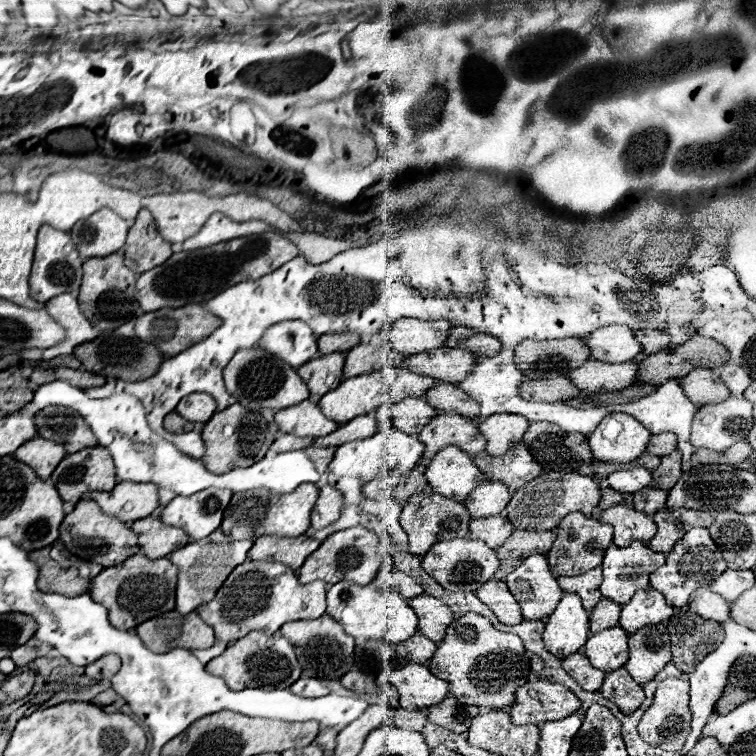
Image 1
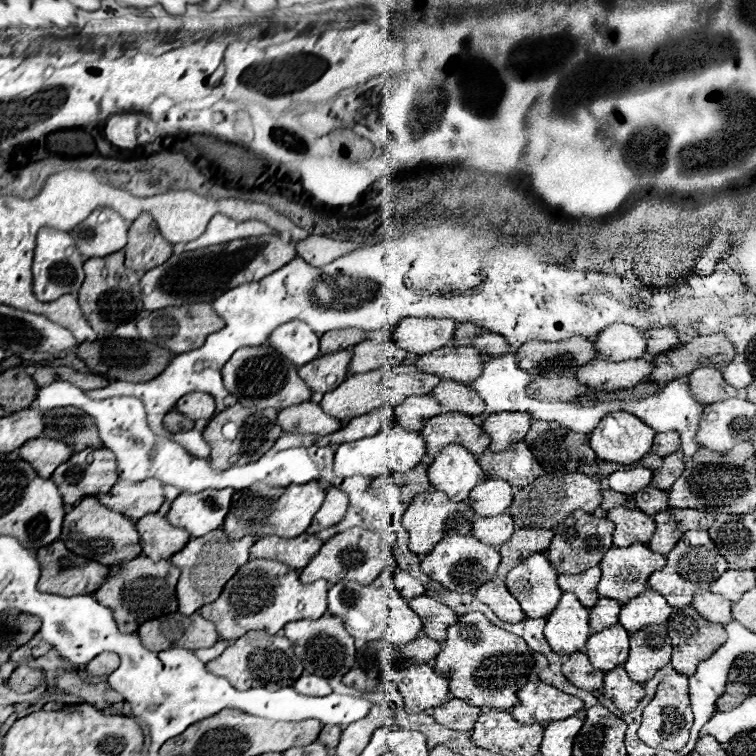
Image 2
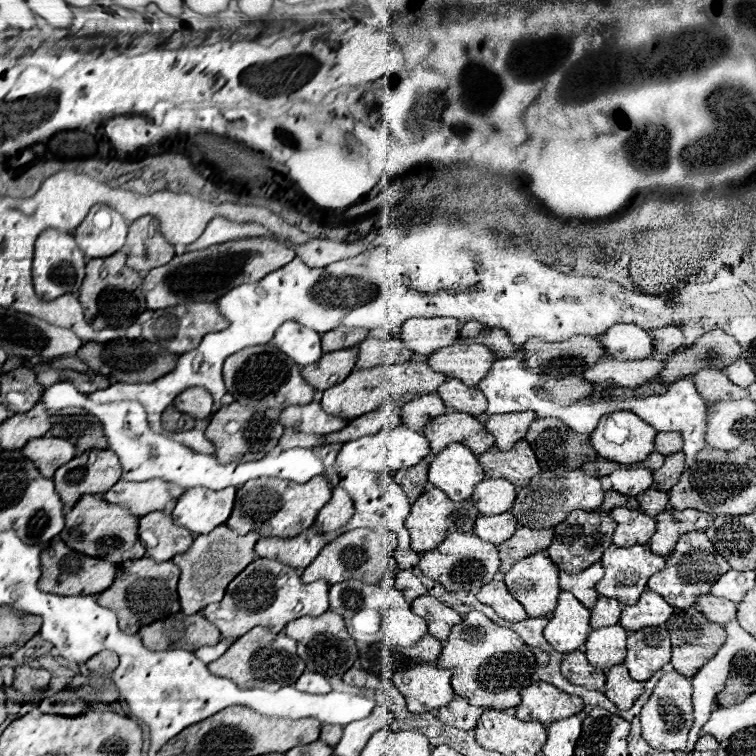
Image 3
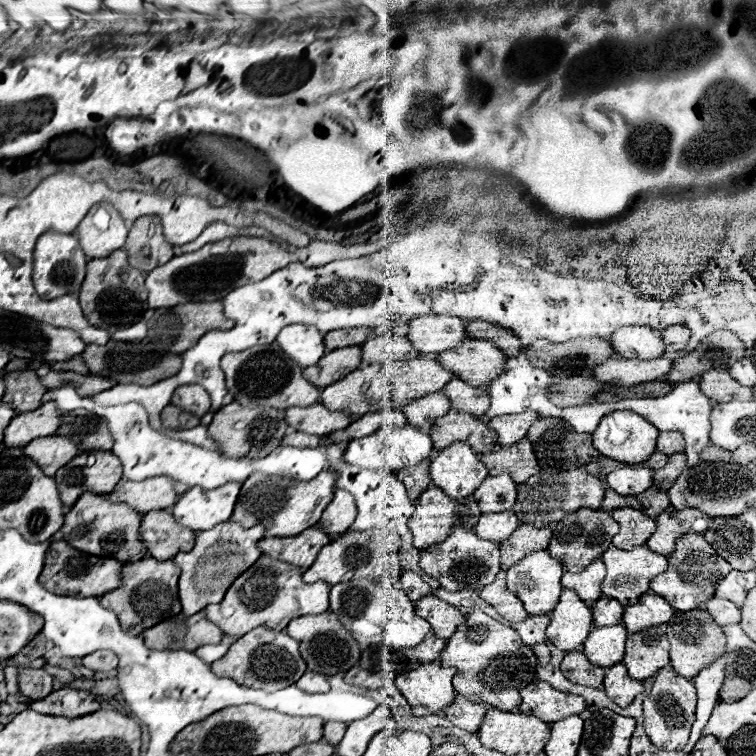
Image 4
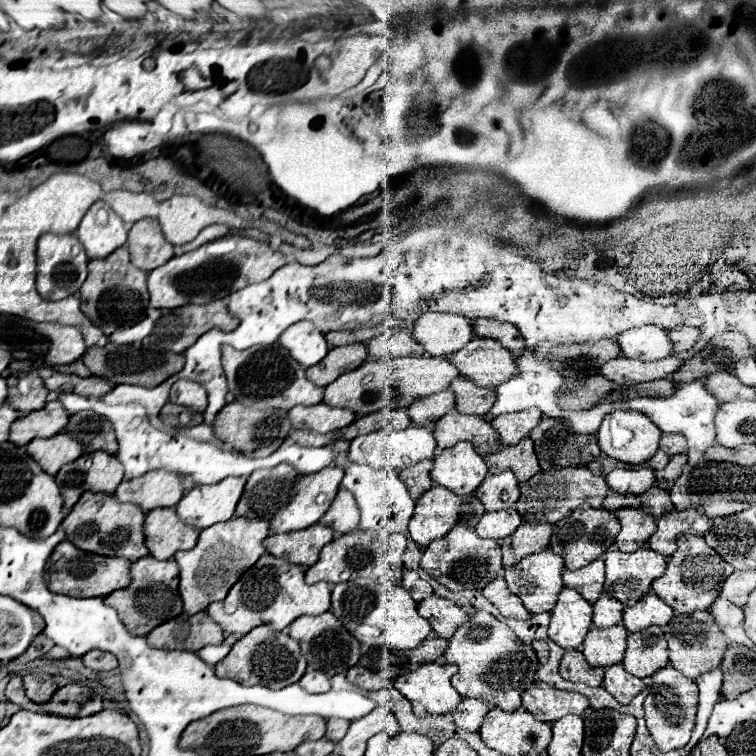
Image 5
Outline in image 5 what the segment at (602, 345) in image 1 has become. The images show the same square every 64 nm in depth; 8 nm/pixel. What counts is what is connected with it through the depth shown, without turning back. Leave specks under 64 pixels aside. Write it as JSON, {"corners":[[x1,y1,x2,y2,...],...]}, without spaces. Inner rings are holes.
{"corners":[[654,324,630,328,618,336,618,342,626,358,640,359,644,362,654,362,672,354,668,330]]}

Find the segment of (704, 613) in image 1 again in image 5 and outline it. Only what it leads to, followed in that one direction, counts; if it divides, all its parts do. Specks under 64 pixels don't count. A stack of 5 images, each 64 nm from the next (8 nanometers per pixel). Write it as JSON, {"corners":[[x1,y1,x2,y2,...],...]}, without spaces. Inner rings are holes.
{"corners":[[716,598,716,602,710,606,708,612,714,616,716,624,722,626,722,628,724,628,724,626,740,626,742,620,744,620,742,608,734,606,732,602,722,600,722,598]]}

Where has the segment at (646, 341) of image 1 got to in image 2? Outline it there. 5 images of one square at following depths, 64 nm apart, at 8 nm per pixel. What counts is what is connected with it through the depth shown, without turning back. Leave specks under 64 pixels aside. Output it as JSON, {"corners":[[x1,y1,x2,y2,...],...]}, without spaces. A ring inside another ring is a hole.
{"corners":[[654,328,644,332,648,334,648,354,660,354,664,350,676,348,680,344,678,340,678,332,674,328]]}

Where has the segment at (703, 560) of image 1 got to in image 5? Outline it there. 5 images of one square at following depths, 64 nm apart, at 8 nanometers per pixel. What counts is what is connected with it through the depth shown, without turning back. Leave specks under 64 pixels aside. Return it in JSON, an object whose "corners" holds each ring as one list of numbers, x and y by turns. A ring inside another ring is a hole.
{"corners":[[686,534,678,538,678,550,670,556,664,576,652,582,652,592,658,598,662,598,668,606,672,606,672,610,692,614,696,610,708,610,714,604,714,600,720,594,720,586,724,584,724,578,728,578,732,572,734,568,728,562,724,562,720,554,716,554,704,542,702,536]]}

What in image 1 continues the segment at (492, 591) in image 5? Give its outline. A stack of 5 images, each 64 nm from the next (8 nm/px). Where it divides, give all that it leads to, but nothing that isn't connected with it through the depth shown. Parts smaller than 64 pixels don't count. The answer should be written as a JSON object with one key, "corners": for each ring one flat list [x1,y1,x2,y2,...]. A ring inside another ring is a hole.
{"corners":[[488,580,486,584,482,584,482,588,476,590,476,596,480,598,480,602,490,606,490,610,502,624,516,624,524,620,520,614,520,604,508,592,502,580]]}

